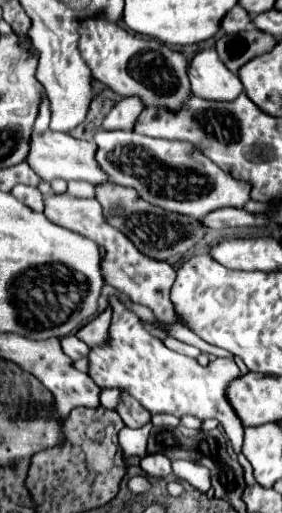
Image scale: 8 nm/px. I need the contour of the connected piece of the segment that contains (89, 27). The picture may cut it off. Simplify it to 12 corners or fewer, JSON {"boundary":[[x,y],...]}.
{"boundary":[[102,17],[80,55],[120,97],[178,113],[188,59]]}

